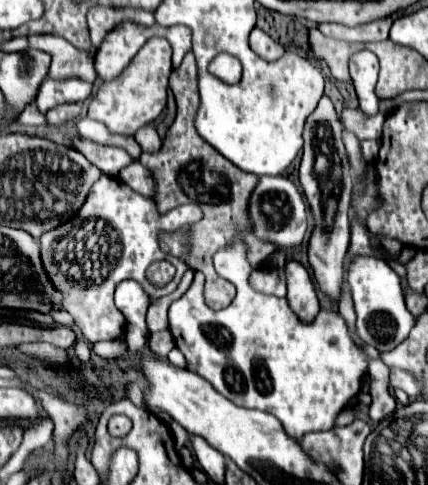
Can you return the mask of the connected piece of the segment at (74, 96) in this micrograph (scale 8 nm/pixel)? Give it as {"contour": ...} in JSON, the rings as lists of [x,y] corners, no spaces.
{"contour":[[[45,78],[37,92],[37,108],[45,114],[47,110],[65,104],[65,102],[83,102],[91,96],[93,84],[81,78],[65,78],[65,80],[53,80]]]}

